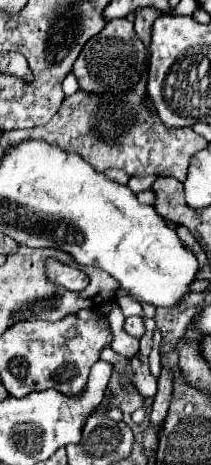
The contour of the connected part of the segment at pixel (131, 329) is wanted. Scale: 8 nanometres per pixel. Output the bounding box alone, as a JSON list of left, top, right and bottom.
[124,317,146,339]

